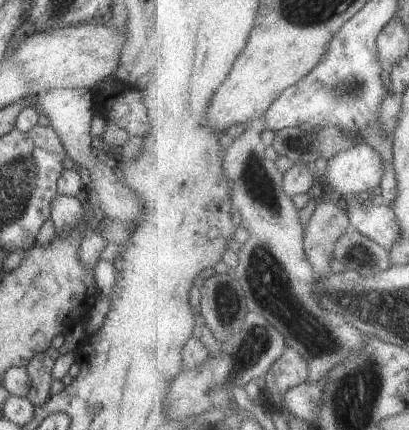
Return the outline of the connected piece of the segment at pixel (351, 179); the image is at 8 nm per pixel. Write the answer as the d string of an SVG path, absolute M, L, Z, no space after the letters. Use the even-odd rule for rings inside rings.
M357 144L328 160L325 174L327 188L342 199L382 187L385 162L372 145Z

